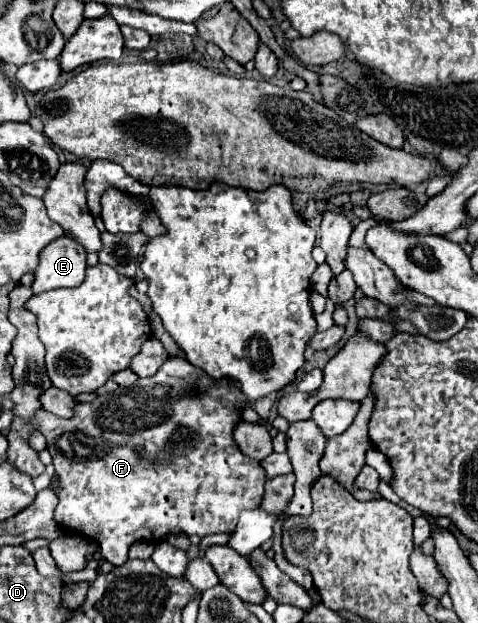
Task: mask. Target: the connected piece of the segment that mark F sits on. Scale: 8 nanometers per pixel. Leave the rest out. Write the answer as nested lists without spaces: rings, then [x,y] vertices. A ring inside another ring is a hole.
[[[177,356],[177,358],[169,358],[157,370],[157,374],[147,376],[147,378],[139,378],[137,384],[133,384],[131,388],[115,390],[113,394],[105,394],[105,396],[97,396],[97,400],[93,400],[93,402],[79,402],[75,406],[75,416],[71,420],[63,420],[63,418],[57,418],[55,414],[41,410],[33,422],[37,422],[39,432],[47,438],[47,444],[49,444],[47,450],[53,456],[53,466],[55,466],[55,472],[59,474],[61,486],[63,486],[57,492],[59,504],[55,508],[55,520],[59,522],[59,526],[63,530],[73,530],[73,532],[79,532],[79,534],[95,540],[101,546],[103,558],[107,562],[111,562],[113,566],[123,566],[127,562],[129,546],[135,542],[141,542],[141,540],[143,542],[161,542],[169,534],[187,534],[187,536],[193,536],[193,534],[197,534],[197,536],[233,534],[241,510],[255,508],[261,504],[263,484],[265,484],[265,472],[263,472],[261,464],[247,458],[239,450],[239,446],[233,442],[233,430],[237,428],[237,422],[243,420],[241,410],[245,404],[247,404],[247,400],[233,380],[229,380],[229,378],[215,380],[207,372],[203,372],[201,368],[193,366],[187,358]]]

